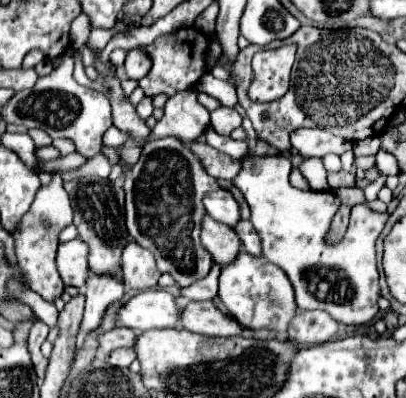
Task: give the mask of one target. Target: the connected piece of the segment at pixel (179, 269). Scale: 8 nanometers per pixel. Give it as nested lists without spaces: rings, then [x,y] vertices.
[[[168,136],[148,142],[140,160],[124,176],[126,228],[134,242],[146,246],[156,258],[158,270],[172,274],[178,286],[186,288],[204,278],[212,268],[212,256],[200,242],[200,222],[206,216],[202,200],[220,186],[192,154],[190,140]]]

